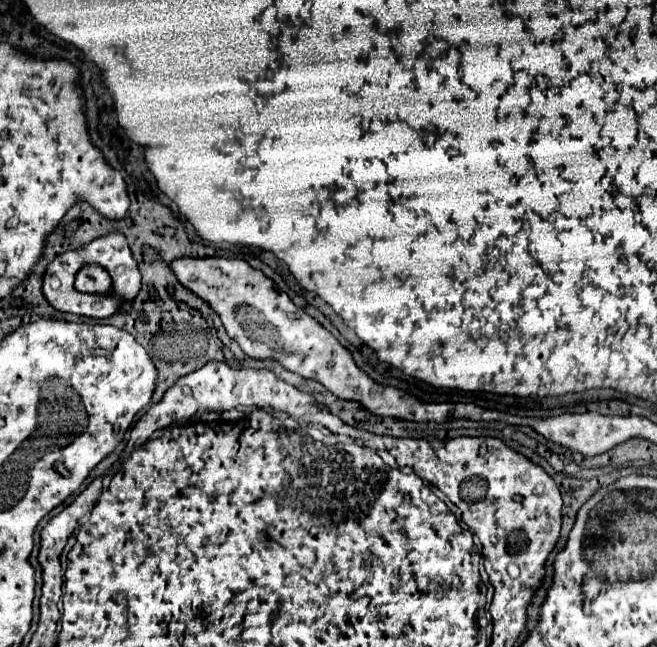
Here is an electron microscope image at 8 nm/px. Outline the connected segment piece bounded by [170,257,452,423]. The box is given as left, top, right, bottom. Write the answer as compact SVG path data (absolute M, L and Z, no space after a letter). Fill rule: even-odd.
M180 257L170 263L176 279L194 295L204 299L222 319L226 333L252 359L274 359L284 369L306 379L320 381L330 393L346 401L358 401L368 413L378 417L394 417L404 421L446 421L452 405L420 403L416 397L396 387L382 387L360 371L350 355L332 333L328 333L304 309L296 307L286 293L278 291L274 283L258 269L252 269L244 258ZM246 307L260 311L260 315L246 315Z

